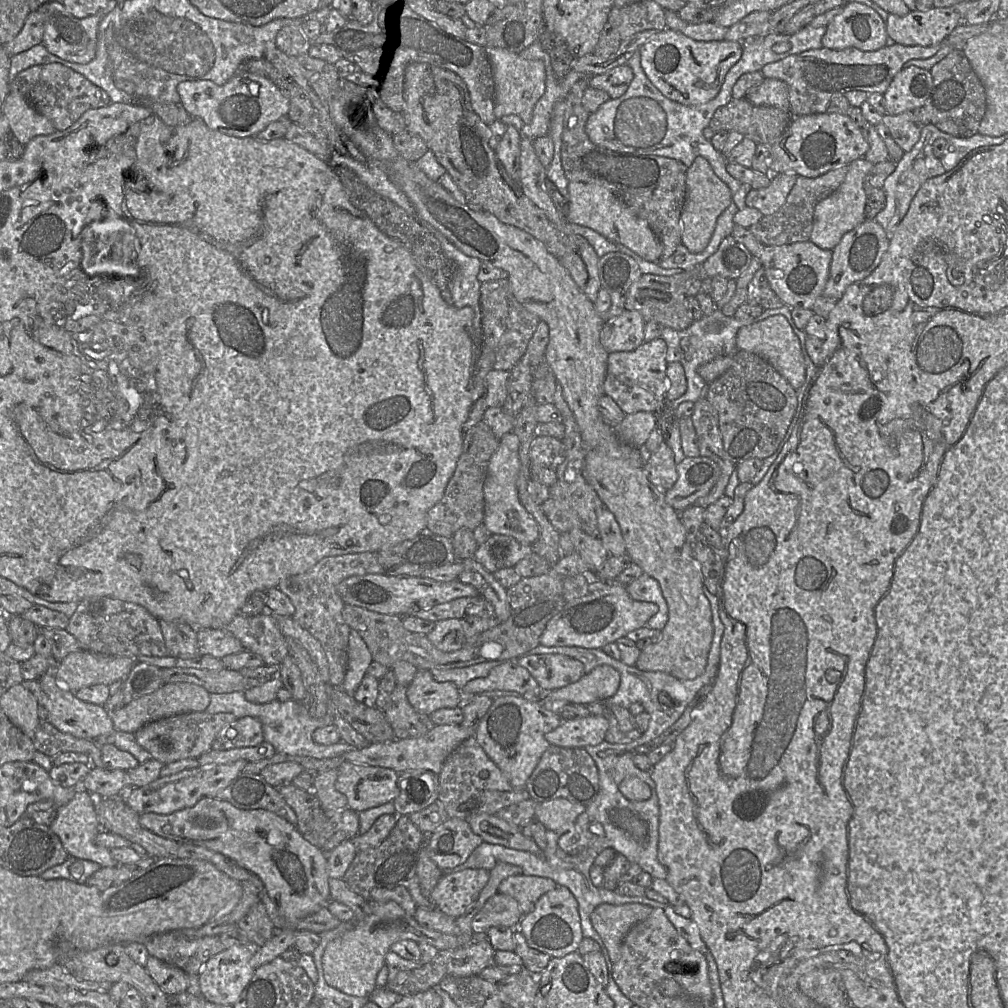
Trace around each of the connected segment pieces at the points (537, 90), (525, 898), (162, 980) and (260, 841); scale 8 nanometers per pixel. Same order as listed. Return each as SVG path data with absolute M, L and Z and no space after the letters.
M486 46L487 57L492 66L495 84L495 107L496 119L508 115L517 115L524 124L531 121L533 109L543 96L546 88L546 73L544 63L540 60L527 60L519 54L507 50Z
M518 874L504 879L498 887L498 892L513 897L518 902L522 914L526 915L533 910L542 895L556 886L550 878Z
M149 956L145 969L167 996L182 993L188 987L188 974L182 969Z
M205 797L196 805L171 814L146 813L140 815L140 824L154 834L179 843L189 843L225 855L238 866L258 876L269 896L277 904L281 914L287 920L287 928L277 930L262 947L256 948L253 966L256 969L271 962L291 947L295 946L296 924L303 918L327 907L330 900L329 875L327 873L327 854L308 836L301 834L297 827L277 814L265 810L242 810L226 801Z

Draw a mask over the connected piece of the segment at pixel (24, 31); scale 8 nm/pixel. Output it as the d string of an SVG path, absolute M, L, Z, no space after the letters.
M31 11L17 36L3 45L6 54L12 57L31 47L43 44L45 16L38 11Z

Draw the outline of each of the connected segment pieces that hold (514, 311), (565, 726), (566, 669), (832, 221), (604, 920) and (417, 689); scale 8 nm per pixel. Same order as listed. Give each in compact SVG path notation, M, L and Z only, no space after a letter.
M508 279L481 283L480 308L483 342L495 356L491 370L510 372L525 354L540 319L516 300L510 289Z
M590 715L563 721L556 729L547 733L545 738L554 746L585 748L603 742L608 729L609 720L605 715Z
M562 654L524 655L517 662L529 671L543 692L566 687L586 674L582 662Z
M863 157L849 163L848 171L841 185L816 205L813 229L810 235L810 241L816 246L832 250L845 233L854 229L865 220L866 192L863 188L863 181L873 165L873 163Z
M602 903L593 910L591 924L606 947L612 964L620 958L620 946L625 935L636 923L645 920L652 909L640 903Z
M418 670L407 688L407 699L416 711L428 716L438 709L462 706L465 702L462 691L453 682L438 682L429 670Z

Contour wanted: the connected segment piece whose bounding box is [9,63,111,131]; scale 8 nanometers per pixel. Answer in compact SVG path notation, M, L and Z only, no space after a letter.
M60 63L35 65L21 71L10 82L9 89L24 95L35 110L49 119L59 131L69 128L86 111L111 103L106 91L94 85L82 74Z

